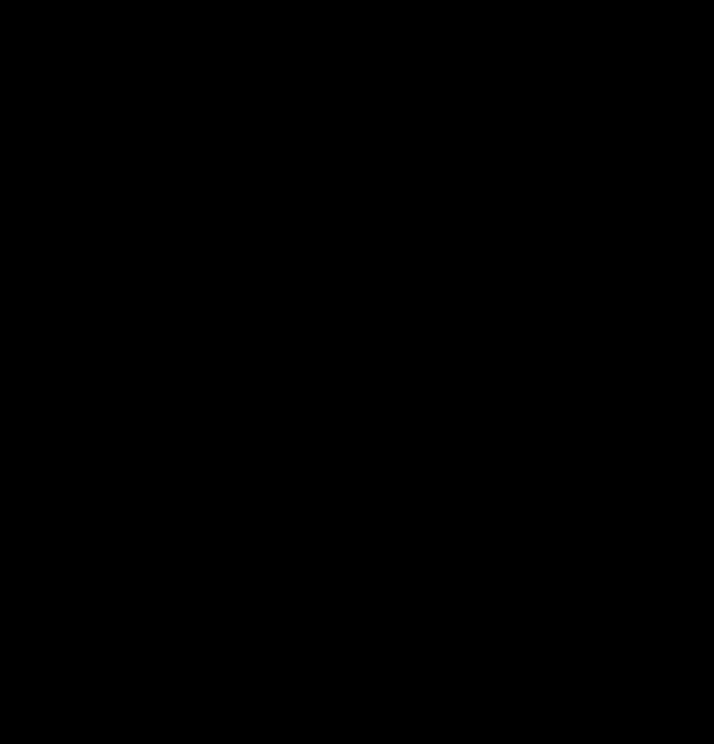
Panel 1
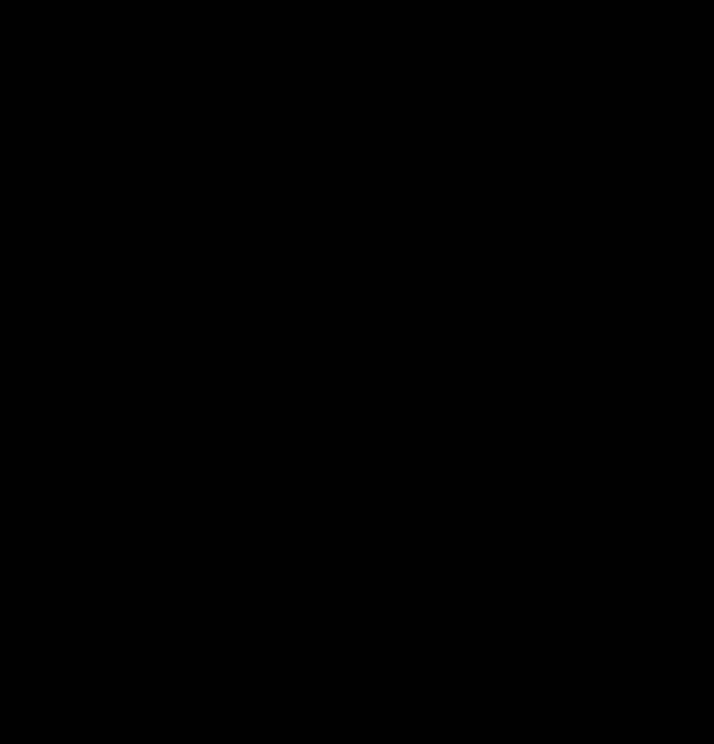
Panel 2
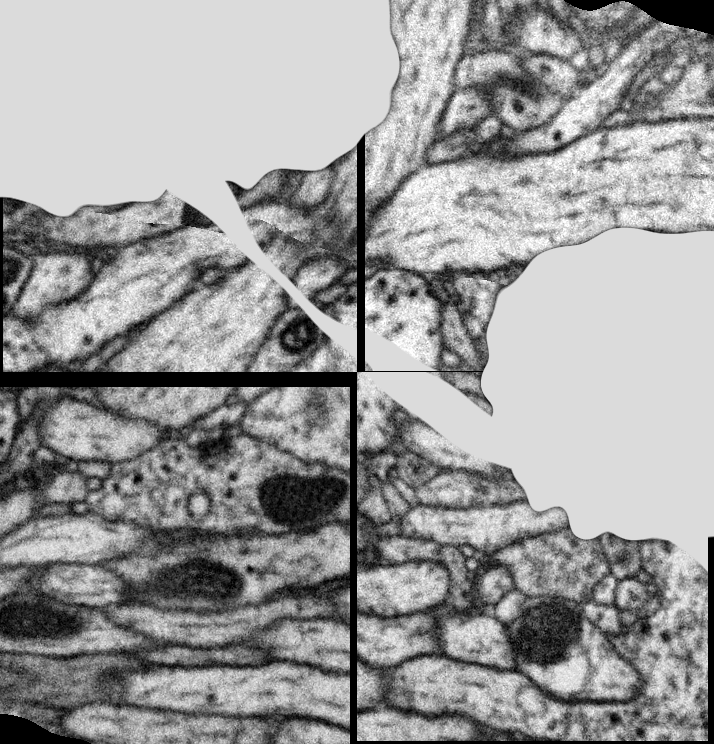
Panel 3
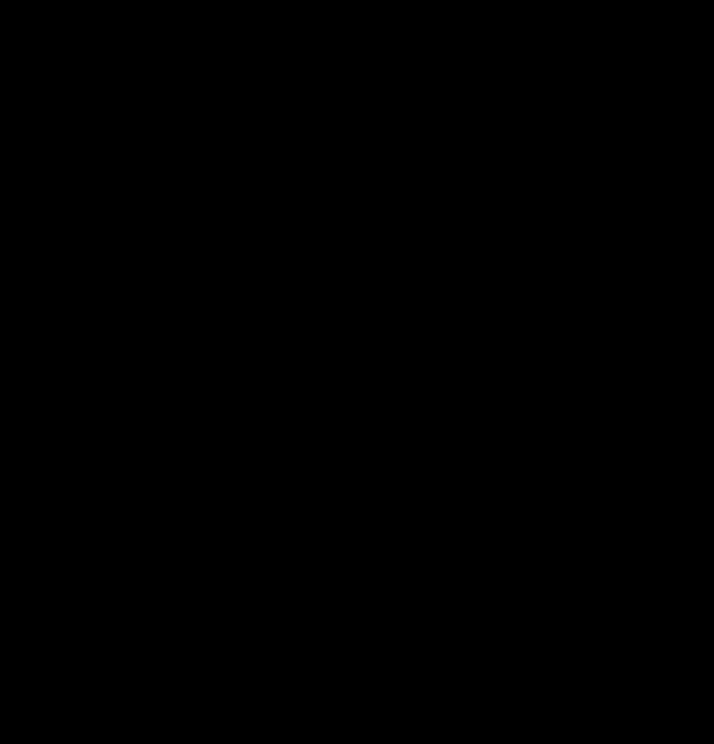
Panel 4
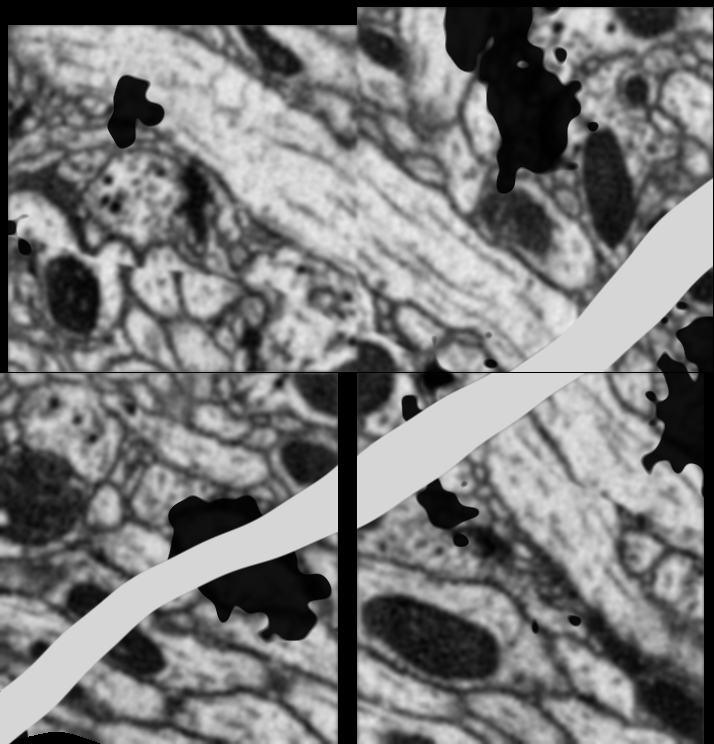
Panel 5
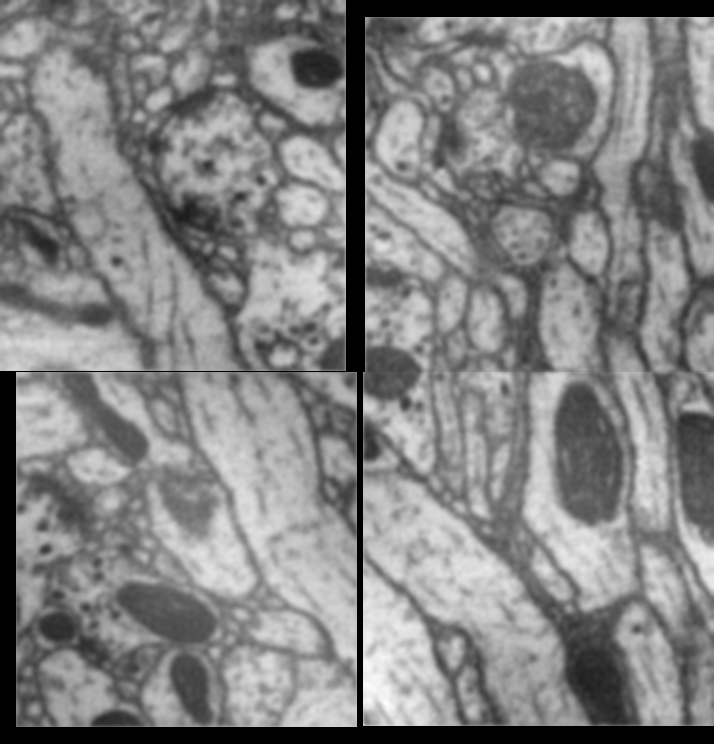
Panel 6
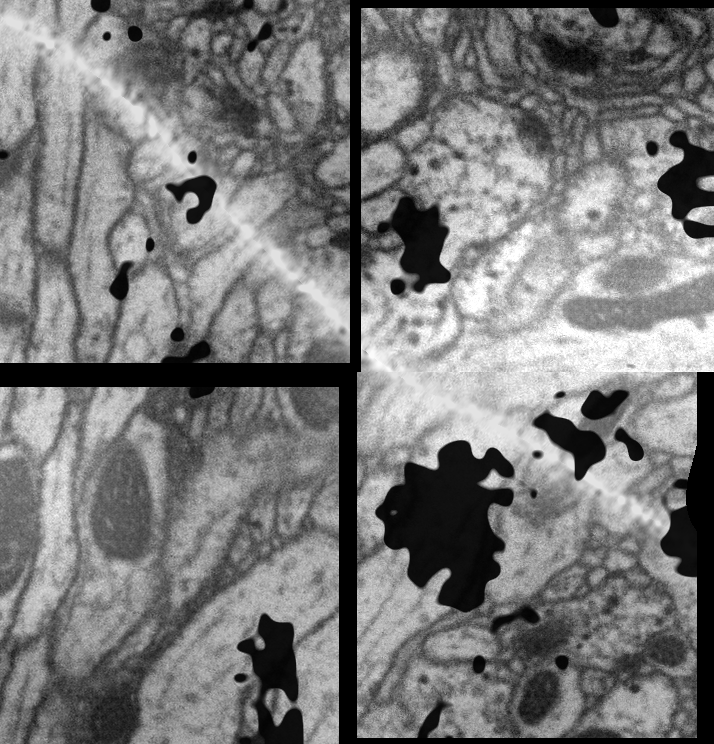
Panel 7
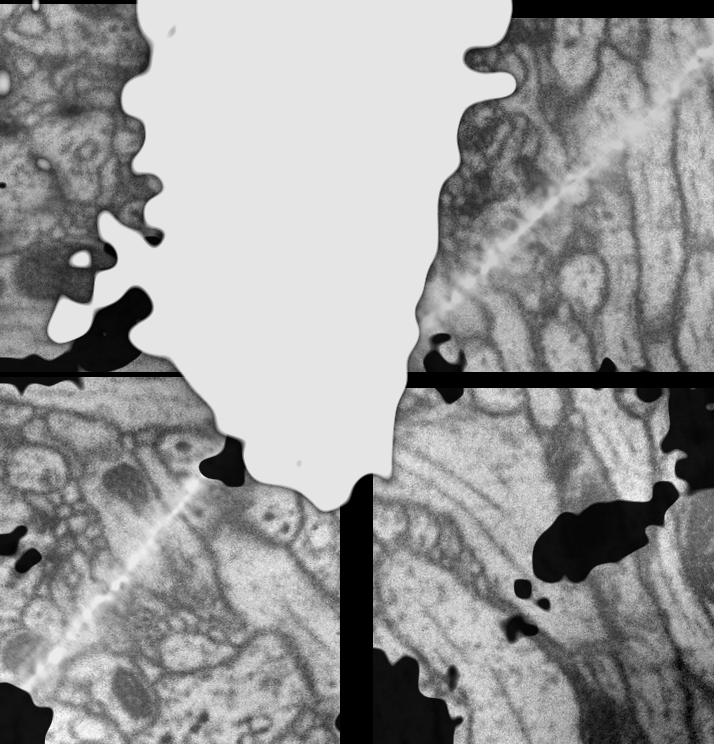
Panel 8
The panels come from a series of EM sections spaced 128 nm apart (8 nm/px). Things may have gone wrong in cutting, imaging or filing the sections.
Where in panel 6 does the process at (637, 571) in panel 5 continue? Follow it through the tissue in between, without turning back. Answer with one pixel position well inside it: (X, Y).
(452, 645)

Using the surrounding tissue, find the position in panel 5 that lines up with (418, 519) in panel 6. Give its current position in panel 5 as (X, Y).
(536, 493)

